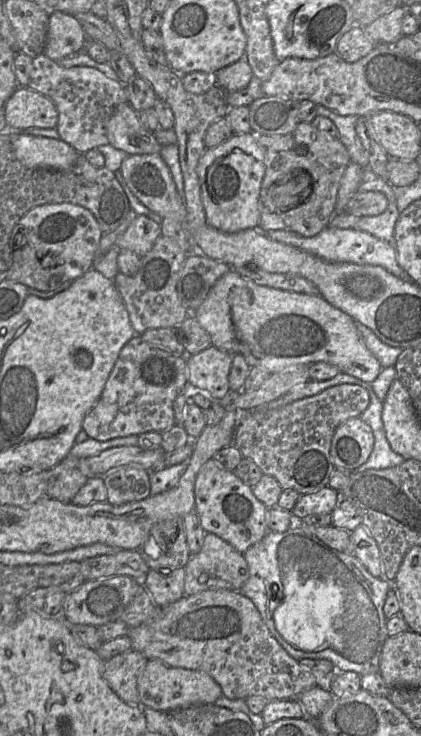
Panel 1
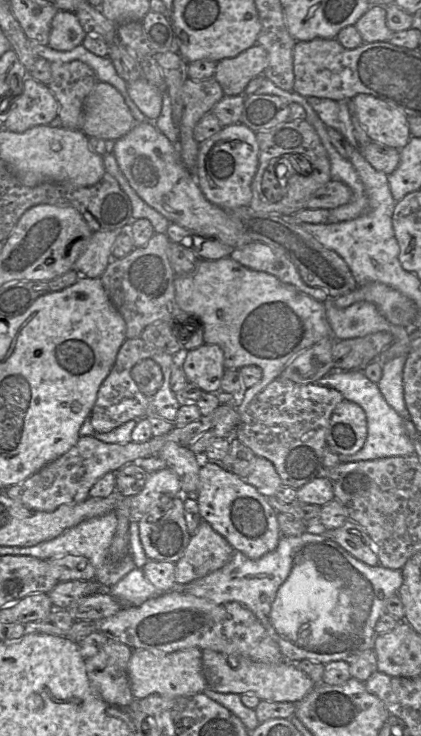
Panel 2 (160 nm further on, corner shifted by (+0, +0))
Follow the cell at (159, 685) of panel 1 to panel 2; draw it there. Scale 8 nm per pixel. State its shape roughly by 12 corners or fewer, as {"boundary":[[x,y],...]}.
{"boundary":[[133,650],[134,699],[207,688],[202,650]]}

